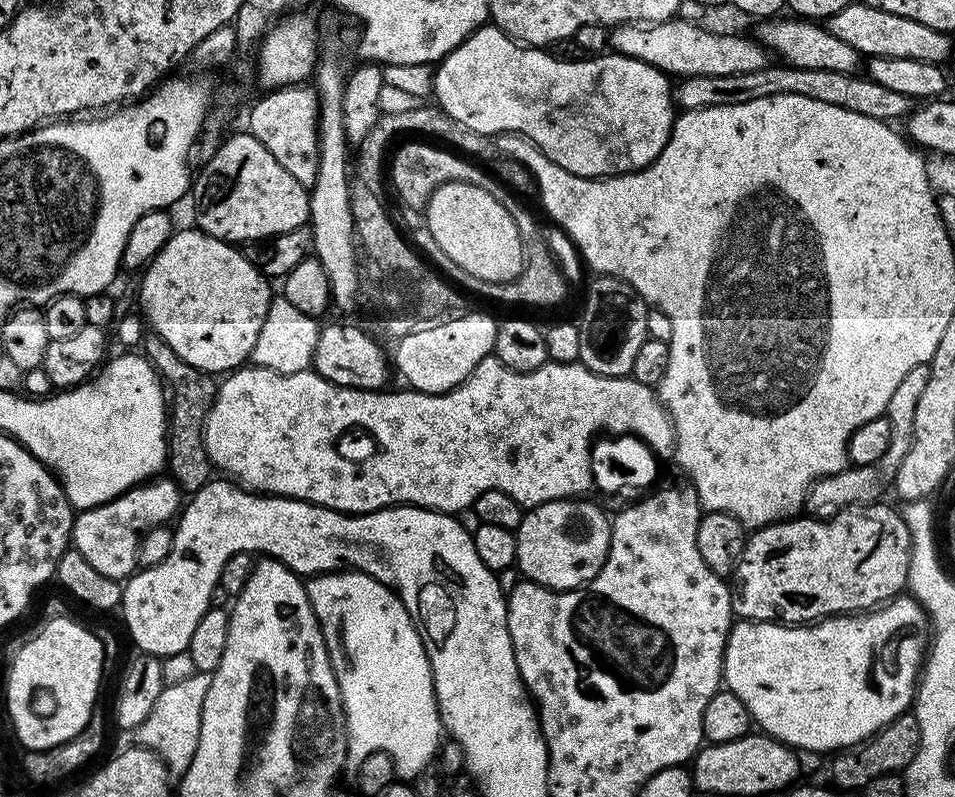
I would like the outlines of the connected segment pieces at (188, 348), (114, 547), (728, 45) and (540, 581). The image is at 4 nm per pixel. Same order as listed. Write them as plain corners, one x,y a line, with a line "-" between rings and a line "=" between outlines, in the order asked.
191,227
192,228
184,228
181,232
180,229
173,231
171,238
160,247
159,252
152,257
150,263
143,269
142,275
144,275
144,277
140,280
140,304
144,307
142,316
146,321
147,327
151,329
155,335
159,336
164,343
168,344
170,350
174,350
174,354
178,354
178,358
185,360
193,370
199,370
204,374
209,374
208,372
228,374
241,367
241,365
251,357
254,346
259,340
263,324
266,322
268,307
270,307
274,299
274,292
268,289
270,280
267,276
261,272
261,269
257,267
255,263
252,265
251,262
236,249
239,247
233,246
227,240
219,240
213,236
207,236
207,234
200,231
199,227
=
160,476
137,485
109,503
83,509
73,519
73,547
86,558
86,562
90,562
90,566
107,577
129,579
138,566
140,536
152,528
167,525
168,520
181,509
180,496
179,484
171,477
=
673,18
657,24
633,22
618,24
611,29
610,44
621,56
646,62
669,77
685,78
700,75
740,75
762,70
770,64
770,56
763,44
744,36
723,36
707,32
688,20
=
565,498
537,504
525,511
522,522
515,530
515,566
533,584
549,590
576,590
587,585
600,572
600,565
608,557
612,545
613,521
596,504
584,500
588,498

